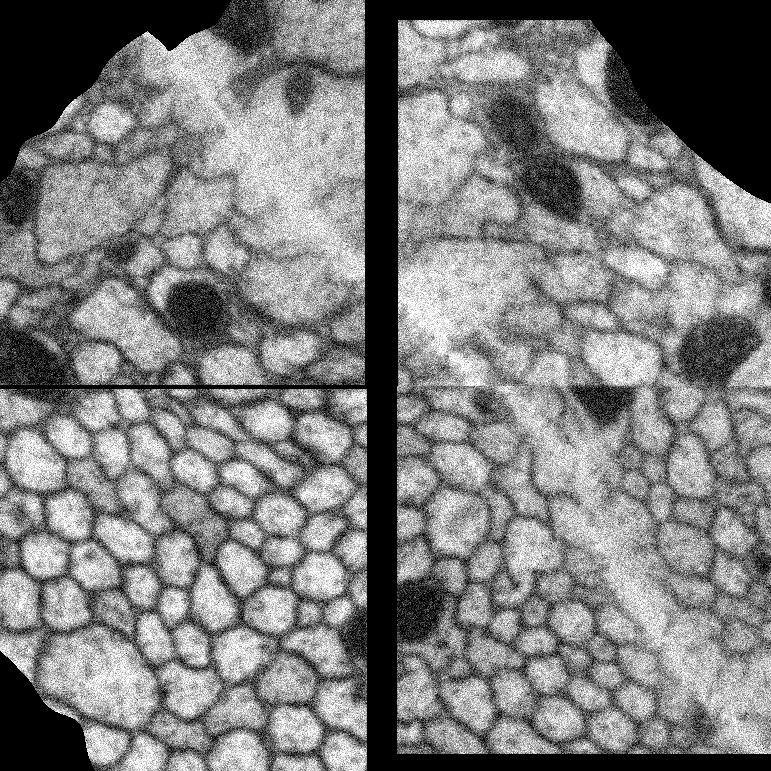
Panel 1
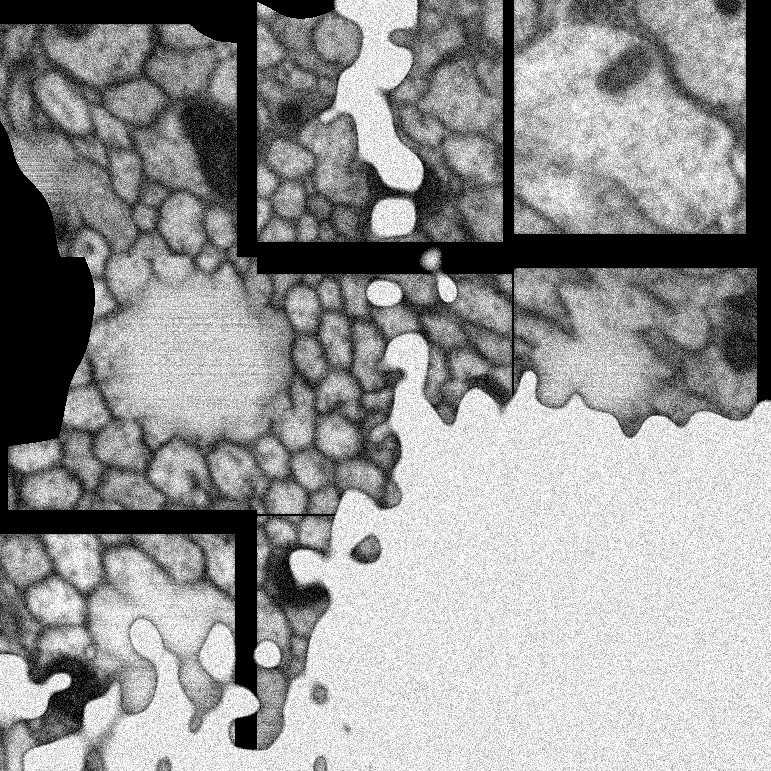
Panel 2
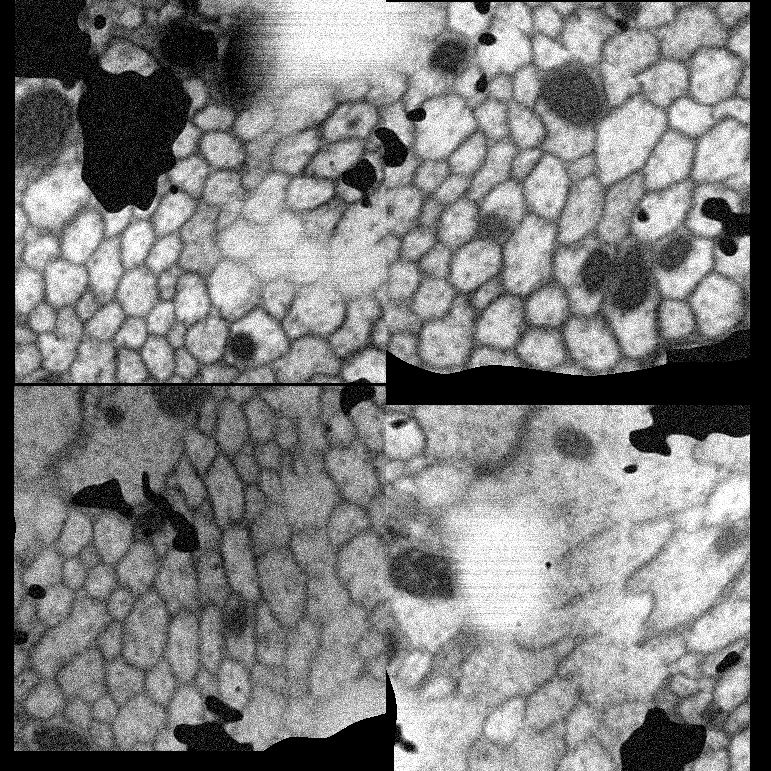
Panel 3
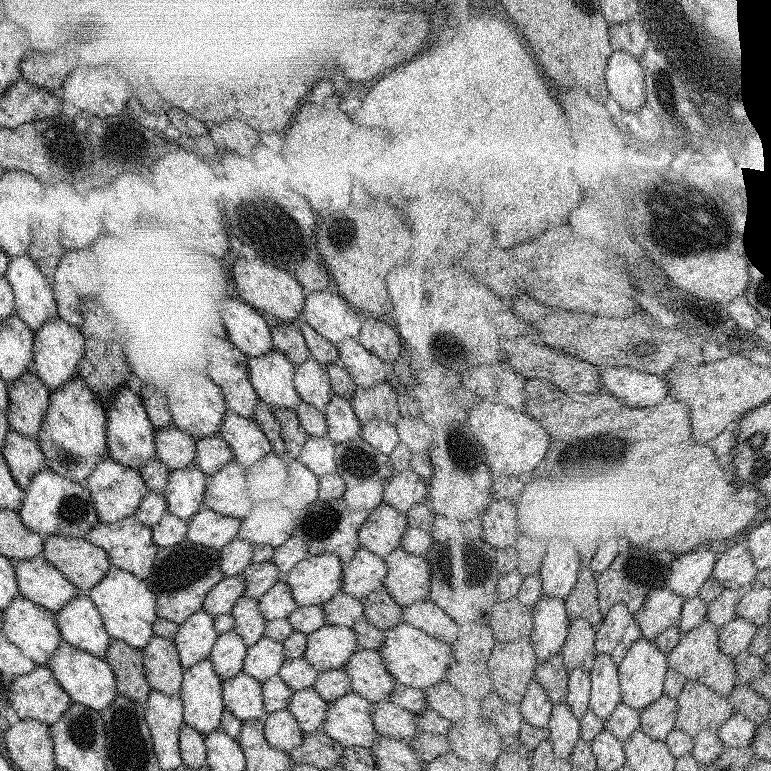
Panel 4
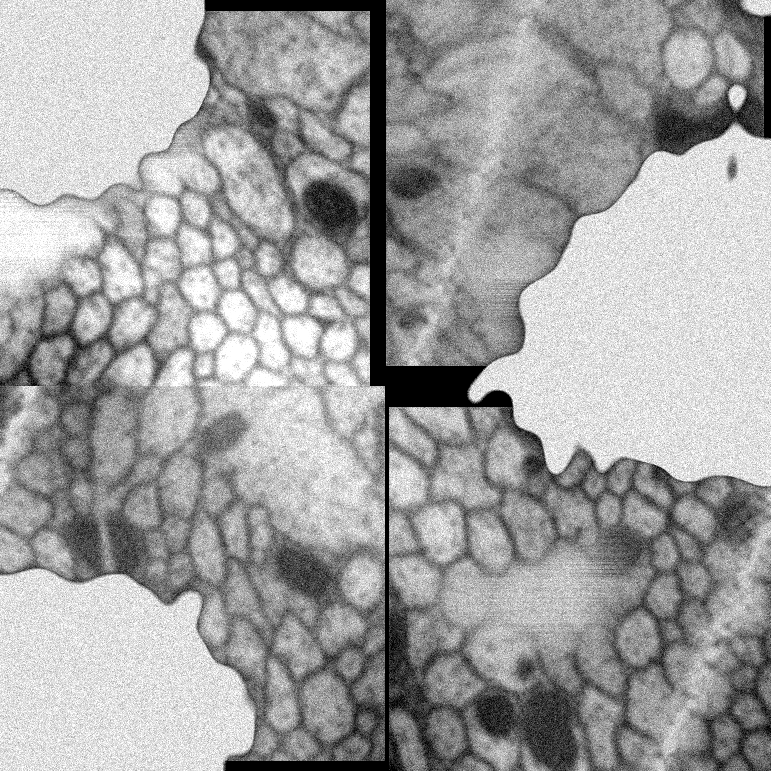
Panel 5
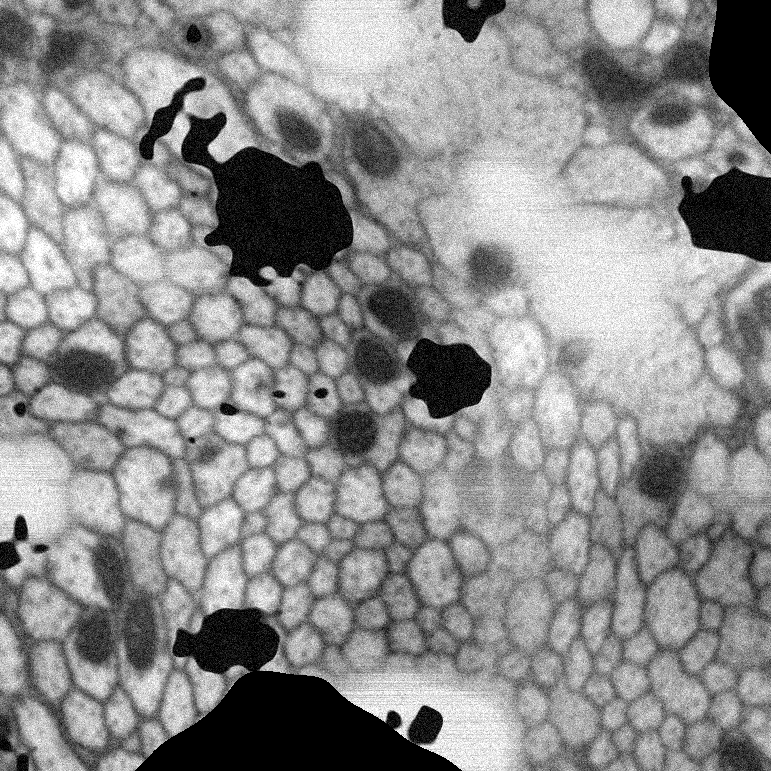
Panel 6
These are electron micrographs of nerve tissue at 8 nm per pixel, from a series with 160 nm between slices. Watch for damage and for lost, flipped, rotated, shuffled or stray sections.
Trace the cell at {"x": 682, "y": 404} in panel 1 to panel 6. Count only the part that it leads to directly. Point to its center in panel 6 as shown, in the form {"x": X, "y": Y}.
{"x": 609, "y": 457}

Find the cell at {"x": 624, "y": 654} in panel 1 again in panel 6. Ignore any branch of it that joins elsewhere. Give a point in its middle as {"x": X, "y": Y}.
{"x": 361, "y": 650}

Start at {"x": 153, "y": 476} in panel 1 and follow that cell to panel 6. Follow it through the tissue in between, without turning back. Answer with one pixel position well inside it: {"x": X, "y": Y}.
{"x": 119, "y": 208}

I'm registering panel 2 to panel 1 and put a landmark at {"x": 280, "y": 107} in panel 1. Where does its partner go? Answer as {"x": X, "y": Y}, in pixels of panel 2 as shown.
{"x": 607, "y": 61}

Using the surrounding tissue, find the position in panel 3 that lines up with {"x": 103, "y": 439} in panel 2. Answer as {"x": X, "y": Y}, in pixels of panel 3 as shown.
{"x": 326, "y": 316}

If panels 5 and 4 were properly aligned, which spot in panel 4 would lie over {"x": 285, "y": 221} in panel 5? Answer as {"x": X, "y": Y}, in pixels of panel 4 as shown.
{"x": 225, "y": 241}

